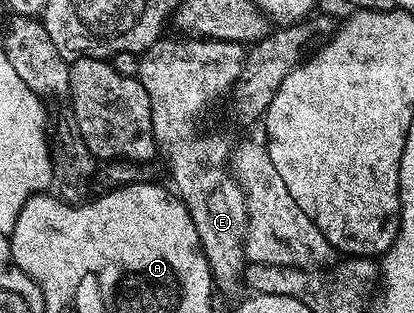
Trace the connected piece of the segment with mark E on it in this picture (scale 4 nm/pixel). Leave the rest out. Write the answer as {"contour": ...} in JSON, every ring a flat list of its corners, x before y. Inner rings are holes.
{"contour":[[209,41,207,49,199,48,199,53,175,53,175,57,167,57,167,61,159,61,159,49,148,49,139,58,140,69,138,79,141,87,145,87,145,95,149,95,151,114,153,115,153,131,155,144,160,154,167,156,167,165,171,168,171,181,174,192,180,201,187,206,193,219,193,227,197,227,199,241,203,245,205,259,211,265,211,279,216,290,231,297,244,284,243,271,248,264,243,250,247,239,247,196,243,188,235,180,229,162,233,152,232,142,218,137,215,133,199,133,199,116,210,105,226,98,235,82,239,80,245,63,231,61,231,41]]}

